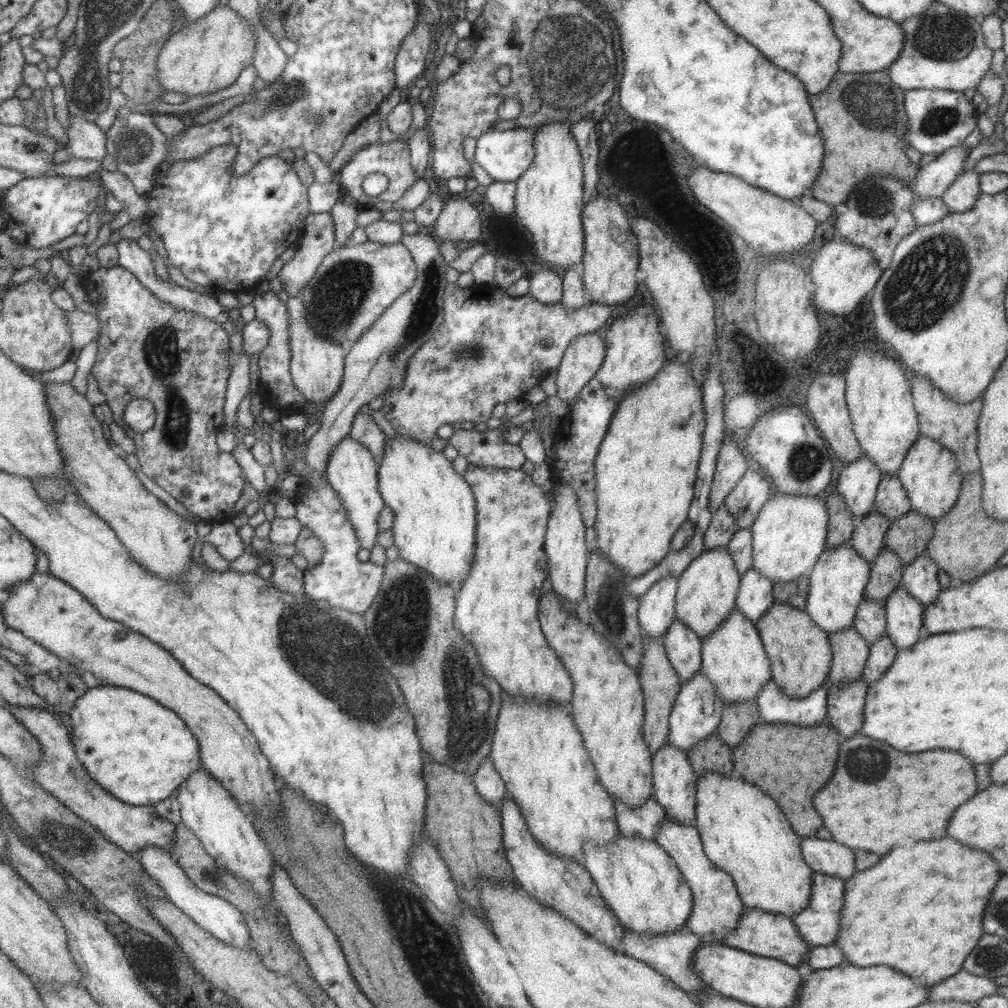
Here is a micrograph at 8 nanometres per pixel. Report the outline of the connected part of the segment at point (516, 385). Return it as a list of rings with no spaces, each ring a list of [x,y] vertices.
[[[446,283],[444,288],[444,318],[431,338],[408,358],[400,389],[387,391],[369,401],[371,410],[385,410],[384,418],[398,435],[409,436],[423,446],[437,452],[446,445],[438,438],[437,429],[455,422],[486,423],[491,410],[499,402],[522,399],[531,386],[539,385],[550,369],[556,369],[565,347],[572,338],[594,332],[603,326],[611,314],[612,306],[589,301],[576,309],[564,309],[560,301],[545,304],[535,300],[528,292],[523,296],[507,296],[504,289],[472,284],[460,288],[457,283]]]

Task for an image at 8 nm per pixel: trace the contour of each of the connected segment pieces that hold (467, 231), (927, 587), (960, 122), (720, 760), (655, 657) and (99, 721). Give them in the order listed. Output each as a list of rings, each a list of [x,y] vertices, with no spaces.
[[[451,198],[442,206],[433,226],[433,233],[441,241],[479,240],[481,234],[479,214],[465,199]]]
[[[924,551],[919,558],[904,566],[901,584],[911,597],[923,606],[927,606],[942,590],[937,578],[938,569],[935,562]]]
[[[913,89],[904,92],[903,110],[907,117],[906,131],[902,138],[909,147],[920,154],[939,154],[947,147],[963,143],[964,138],[975,128],[977,113],[963,91],[949,89]]]
[[[716,732],[689,747],[690,749],[685,753],[697,776],[707,771],[726,777],[735,775],[731,748],[720,739]]]
[[[642,634],[643,652],[639,661],[638,681],[644,698],[644,721],[642,726],[643,740],[653,754],[668,740],[668,716],[680,687],[680,678],[667,658],[663,643]]]
[[[99,684],[96,687],[88,688],[85,692],[75,700],[72,710],[67,714],[71,719],[70,738],[74,745],[74,753],[77,760],[83,765],[85,772],[101,787],[103,787],[111,796],[121,800],[125,804],[131,806],[154,805],[156,802],[167,798],[177,785],[180,785],[189,774],[195,769],[201,768],[201,760],[198,756],[197,739],[192,735],[192,732],[185,728],[185,723],[179,720],[179,717],[171,710],[165,710],[163,706],[159,706],[152,698],[144,694],[133,692],[127,688]]]

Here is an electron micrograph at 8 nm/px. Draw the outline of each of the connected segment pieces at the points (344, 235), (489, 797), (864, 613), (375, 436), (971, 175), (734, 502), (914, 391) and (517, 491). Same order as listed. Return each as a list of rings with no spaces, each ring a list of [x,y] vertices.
[[[341,191],[337,202],[328,212],[333,221],[335,246],[350,244],[350,236],[356,231],[356,216],[360,209],[358,202],[351,198],[347,193]]]
[[[489,755],[480,760],[479,766],[471,777],[477,789],[476,793],[499,810],[502,800],[507,796],[506,788],[499,774],[496,773]]]
[[[864,596],[857,605],[852,627],[866,640],[867,644],[885,635],[886,616],[882,603]]]
[[[358,412],[355,415],[348,435],[349,438],[363,444],[369,450],[375,463],[381,462],[386,437],[367,414]]]
[[[973,170],[961,171],[956,179],[942,192],[940,199],[950,212],[960,213],[969,210],[980,195],[979,173]]]
[[[748,468],[727,494],[723,505],[734,518],[738,528],[750,528],[773,489],[760,469]]]
[[[913,374],[910,380],[913,408],[916,412],[919,433],[933,441],[937,441],[943,448],[953,454],[958,464],[958,471],[975,473],[979,470],[977,459],[977,420],[981,410],[982,398],[979,396],[971,402],[959,405],[949,400],[939,389],[933,386],[928,378],[922,374]]]
[[[467,464],[465,473],[462,475],[464,482],[471,488],[474,495],[476,506],[476,527],[475,527],[475,546],[473,549],[473,564],[471,570],[467,572],[466,577],[461,581],[461,586],[457,588],[454,595],[454,627],[465,638],[469,638],[469,642],[473,644],[473,648],[477,650],[479,662],[483,672],[491,672],[487,676],[497,681],[497,684],[502,688],[503,694],[511,697],[527,697],[536,701],[547,701],[548,703],[557,704],[557,706],[567,706],[571,700],[573,690],[572,680],[569,678],[569,673],[559,661],[558,656],[554,653],[553,648],[549,646],[545,635],[541,632],[540,622],[537,618],[538,596],[540,595],[541,584],[543,579],[548,576],[548,565],[545,551],[543,550],[544,534],[546,524],[549,518],[550,506],[543,490],[531,482],[531,475],[521,471],[521,469],[499,468],[498,466],[479,466],[475,464]]]

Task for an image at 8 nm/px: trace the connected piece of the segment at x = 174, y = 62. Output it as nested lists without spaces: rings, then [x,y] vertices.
[[[217,5],[205,18],[177,30],[164,42],[156,62],[157,82],[163,93],[177,92],[186,98],[225,90],[254,61],[255,41],[254,28],[228,5]]]

